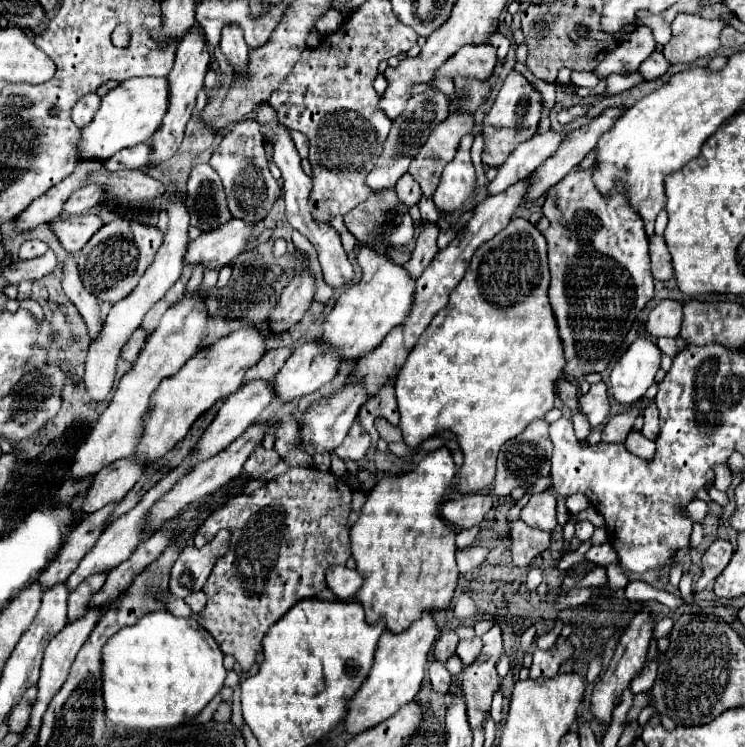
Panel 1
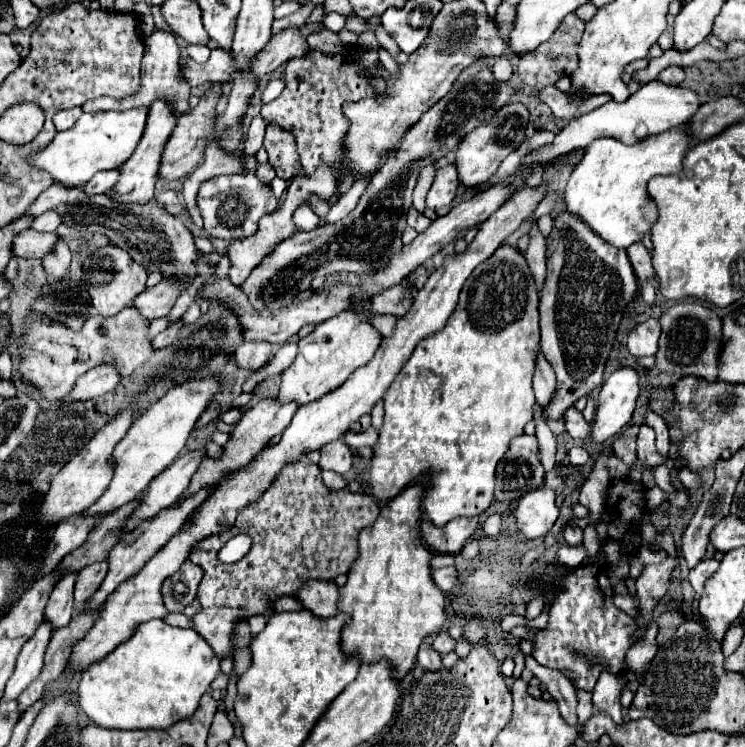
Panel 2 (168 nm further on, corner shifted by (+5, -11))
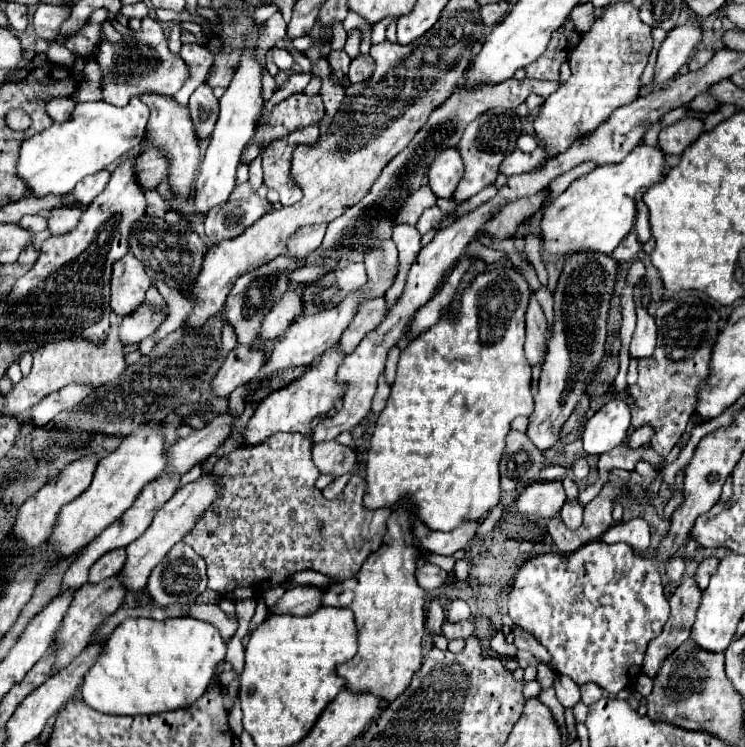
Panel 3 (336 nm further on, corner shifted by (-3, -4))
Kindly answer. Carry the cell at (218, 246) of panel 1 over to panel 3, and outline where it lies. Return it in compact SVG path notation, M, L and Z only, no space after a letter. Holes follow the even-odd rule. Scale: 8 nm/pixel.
M141 303L133 313L123 317L119 327L121 341L125 341L125 345L141 343L145 337L157 331L157 327L165 321L165 317L167 317L167 311L163 307L153 309L147 303Z

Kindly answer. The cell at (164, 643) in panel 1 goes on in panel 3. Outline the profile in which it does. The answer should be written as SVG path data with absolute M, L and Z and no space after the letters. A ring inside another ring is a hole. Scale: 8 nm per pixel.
M137 617L123 621L109 637L109 649L105 649L105 657L85 673L85 681L81 685L85 705L93 707L95 711L107 715L157 715L167 711L177 711L193 705L209 687L211 679L215 677L217 665L225 659L227 645L221 633L199 619L179 617L179 619L149 619Z

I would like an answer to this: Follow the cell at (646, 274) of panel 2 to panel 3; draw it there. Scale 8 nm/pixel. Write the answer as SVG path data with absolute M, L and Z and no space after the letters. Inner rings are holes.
M629 233L629 237L625 237L625 241L621 241L621 245L613 251L613 255L619 259L619 261L635 261L639 259L639 253L643 251L643 243L639 241L637 233Z

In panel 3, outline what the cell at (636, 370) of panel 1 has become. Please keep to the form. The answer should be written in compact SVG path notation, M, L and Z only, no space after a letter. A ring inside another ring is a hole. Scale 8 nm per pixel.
M617 393L607 401L583 429L583 447L589 455L601 455L617 447L631 425L631 407L627 393Z

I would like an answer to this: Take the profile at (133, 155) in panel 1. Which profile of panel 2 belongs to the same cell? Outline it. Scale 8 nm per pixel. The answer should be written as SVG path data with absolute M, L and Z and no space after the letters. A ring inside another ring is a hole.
M105 170L105 172L97 172L97 176L93 176L93 180L89 180L89 184L83 186L83 192L89 196L95 194L107 194L115 182L119 178L119 170Z

